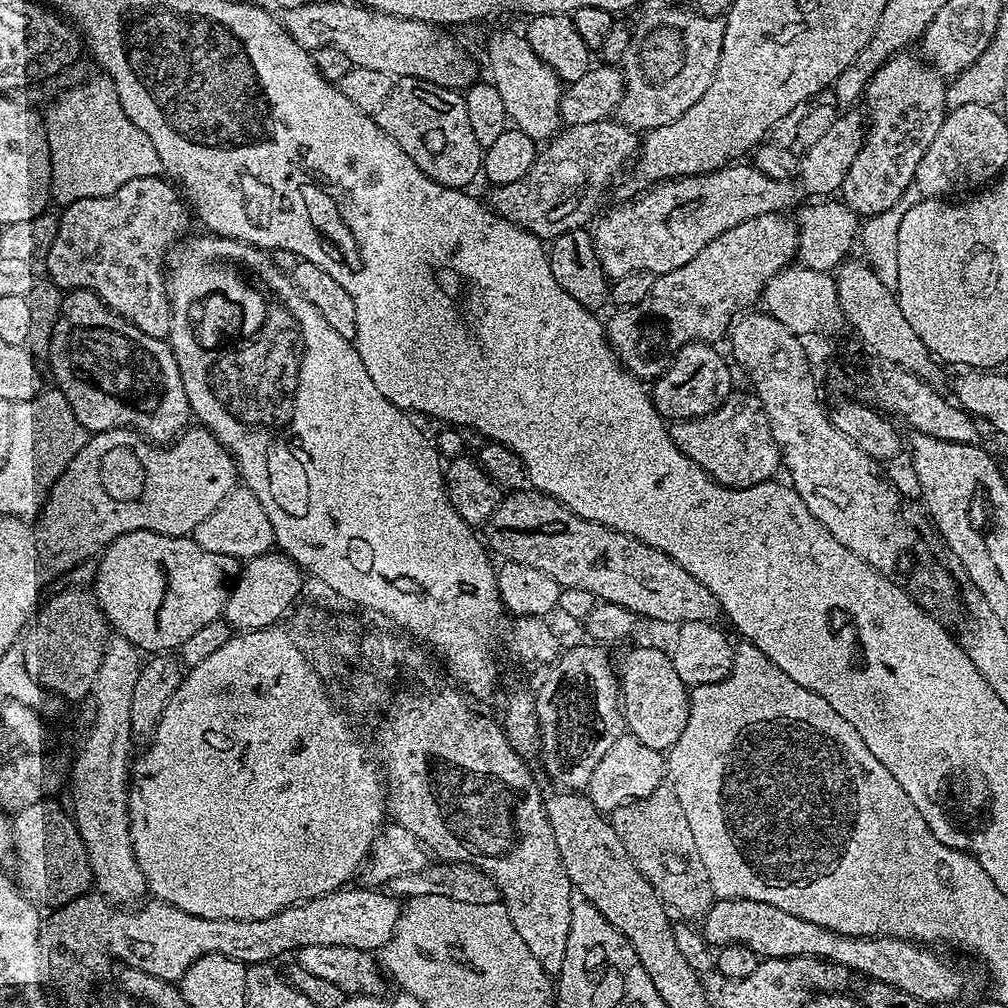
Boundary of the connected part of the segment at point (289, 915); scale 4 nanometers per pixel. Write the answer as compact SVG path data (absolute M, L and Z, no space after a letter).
M345 886L339 888L337 892L330 892L326 896L319 896L313 900L302 900L298 904L291 904L289 908L284 908L270 918L261 920L202 918L159 898L152 898L149 904L141 903L139 906L119 908L110 900L101 898L92 900L91 895L77 898L73 904L67 905L66 912L73 916L75 926L92 931L94 938L105 946L115 959L117 956L116 960L121 965L137 968L156 978L178 982L184 977L186 970L190 970L190 966L206 954L222 954L242 962L245 966L251 966L275 961L275 956L280 956L283 952L296 954L300 948L308 946L357 945L367 946L372 950L383 949L384 945L390 942L400 921L401 901L384 890L375 890L365 886L352 887Z

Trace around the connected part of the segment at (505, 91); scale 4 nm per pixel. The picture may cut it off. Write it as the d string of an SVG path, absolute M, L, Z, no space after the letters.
M494 34L488 40L490 82L500 94L507 117L521 132L535 141L551 139L559 131L562 82L531 50L525 35Z

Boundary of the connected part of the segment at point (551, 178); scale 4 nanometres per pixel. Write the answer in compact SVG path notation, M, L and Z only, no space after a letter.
M616 118L603 119L595 124L573 124L565 128L550 144L552 149L548 156L552 159L552 168L543 168L542 163L535 162L517 181L493 187L488 200L486 199L487 207L501 220L509 220L511 224L541 238L555 238L572 229L583 229L588 224L587 220L591 221L597 215L596 203L603 198L612 179L627 166L628 159L631 156L633 159L638 152L637 133Z

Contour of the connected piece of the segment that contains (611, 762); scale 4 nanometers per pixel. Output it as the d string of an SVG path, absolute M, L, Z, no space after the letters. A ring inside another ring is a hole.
M625 734L614 742L610 750L603 755L602 760L595 766L590 778L586 795L599 812L611 814L615 808L630 804L634 800L645 800L661 787L666 780L666 760L661 752L643 744L631 734ZM636 756L643 758L641 764L636 764Z

